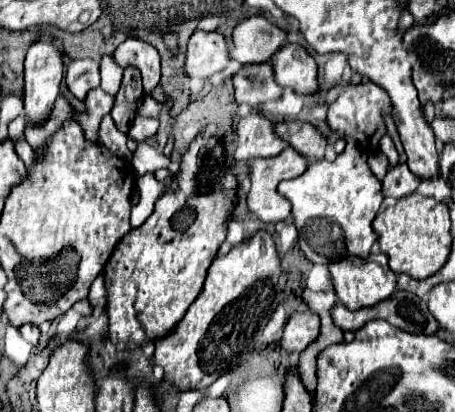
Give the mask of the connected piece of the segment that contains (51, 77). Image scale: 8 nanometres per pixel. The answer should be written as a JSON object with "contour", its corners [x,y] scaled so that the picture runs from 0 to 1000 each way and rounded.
{"contour":[[[77,100],[55,143],[55,279],[73,299],[108,284],[108,269],[130,235],[138,192],[138,129],[116,104]]]}

